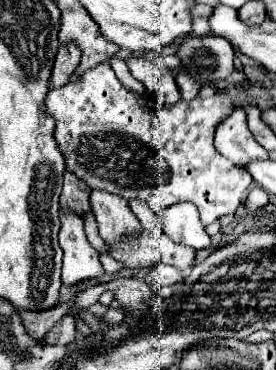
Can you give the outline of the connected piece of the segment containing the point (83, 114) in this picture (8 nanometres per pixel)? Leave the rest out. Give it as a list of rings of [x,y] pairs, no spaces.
[[[104,61],[86,71],[80,81],[48,91],[44,105],[46,111],[56,119],[54,139],[64,155],[66,171],[74,173],[90,189],[104,189],[124,199],[142,199],[156,215],[166,211],[168,205],[190,201],[198,207],[202,223],[210,225],[222,215],[234,213],[254,181],[248,171],[224,159],[224,155],[220,155],[214,147],[214,131],[220,125],[220,119],[224,119],[224,115],[236,107],[230,95],[224,91],[208,99],[196,97],[192,101],[164,105],[158,99],[138,97],[126,91],[116,79],[110,61]]]

